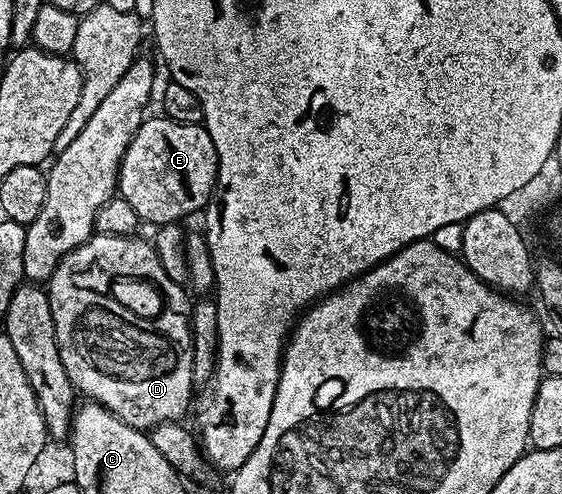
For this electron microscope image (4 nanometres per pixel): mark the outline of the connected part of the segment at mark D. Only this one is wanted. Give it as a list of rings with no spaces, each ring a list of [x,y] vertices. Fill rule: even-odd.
[[[93,234],[82,246],[78,246],[70,254],[61,258],[59,266],[54,270],[52,279],[47,281],[46,291],[50,302],[50,314],[54,314],[54,330],[58,338],[58,354],[62,358],[62,366],[66,366],[66,374],[70,382],[75,386],[77,393],[89,401],[101,404],[109,408],[122,422],[141,430],[150,430],[154,425],[161,424],[167,420],[179,421],[180,415],[188,408],[188,402],[192,398],[194,383],[192,380],[192,329],[190,327],[189,312],[190,299],[184,293],[184,284],[176,284],[171,281],[163,269],[162,262],[156,256],[153,245],[146,239],[136,240],[135,235],[131,236],[101,236]],[[108,256],[130,256],[143,259],[144,280],[155,284],[163,296],[167,311],[173,312],[172,317],[163,314],[158,317],[138,317],[129,314],[113,314],[108,320],[108,350],[94,350],[84,346],[86,334],[72,336],[72,326],[78,320],[76,312],[82,310],[80,302],[72,302],[72,283],[82,282],[91,268],[96,270],[104,269]]]

